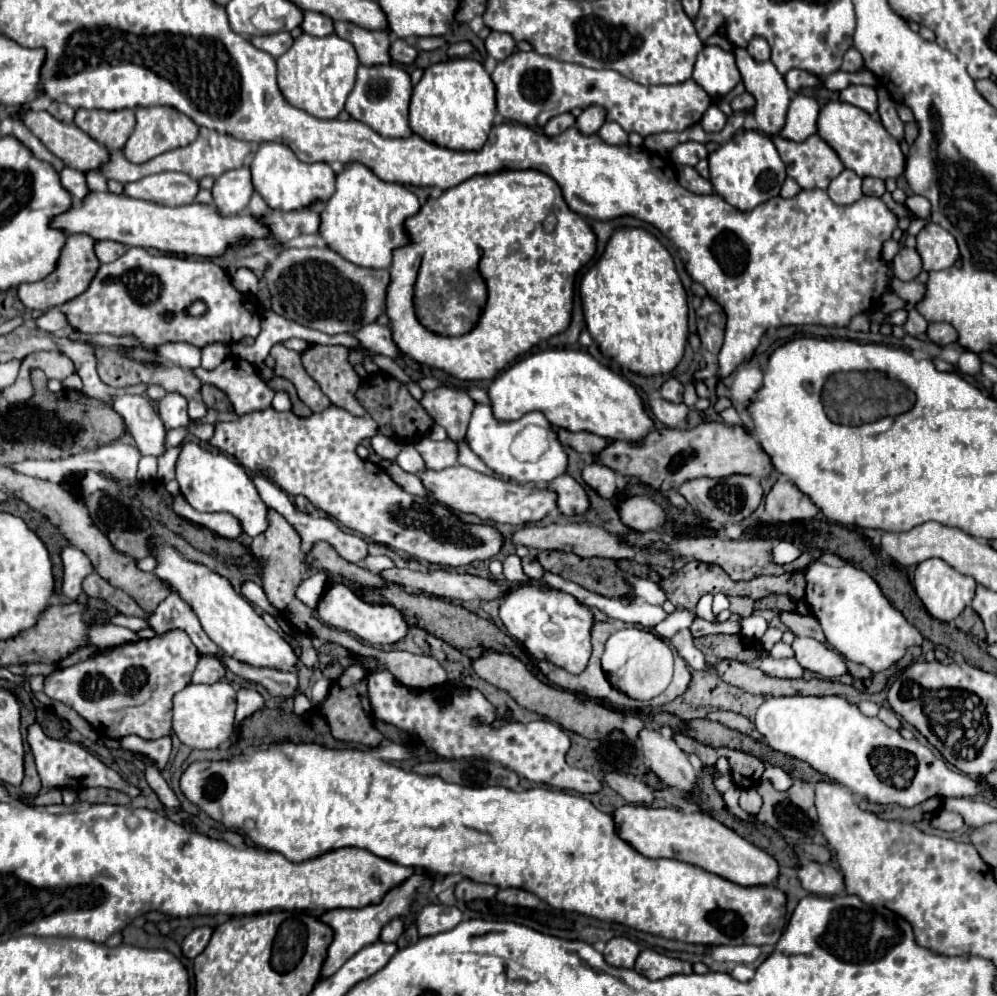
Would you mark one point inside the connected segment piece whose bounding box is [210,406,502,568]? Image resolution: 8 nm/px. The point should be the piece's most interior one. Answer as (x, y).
(316, 456)

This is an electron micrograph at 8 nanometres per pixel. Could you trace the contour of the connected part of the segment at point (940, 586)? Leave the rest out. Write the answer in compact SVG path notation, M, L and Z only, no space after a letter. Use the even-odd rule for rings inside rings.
M928 558L928 560L920 562L916 572L914 572L914 590L916 590L918 598L924 602L930 616L934 616L938 620L944 620L944 622L950 622L956 616L960 616L960 612L972 602L972 598L976 594L976 582L970 576L964 576L964 574L956 572L944 560Z

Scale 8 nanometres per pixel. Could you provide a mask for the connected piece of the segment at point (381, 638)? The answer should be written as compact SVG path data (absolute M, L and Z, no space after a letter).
M334 582L324 592L324 598L320 598L316 610L318 610L318 616L320 616L322 622L326 622L332 628L340 628L340 630L352 632L358 638L362 638L366 644L394 644L400 638L404 638L404 634L408 630L402 614L394 606L366 604L346 584L340 584L340 582Z

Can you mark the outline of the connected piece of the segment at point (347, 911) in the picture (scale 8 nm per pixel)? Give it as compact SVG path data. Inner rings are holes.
M414 872L402 884L394 886L392 890L388 890L388 894L378 904L368 904L364 908L336 908L336 910L324 912L320 916L320 920L334 930L334 938L332 938L332 942L328 946L328 954L326 954L326 960L322 964L322 972L320 972L320 980L330 978L348 958L352 958L364 946L370 946L370 944L378 942L382 928L390 920L400 918L400 916L406 916L410 912L410 908L412 908L412 900L416 896L428 894L432 890L432 884L434 884L434 880L432 880L432 876L428 872Z

